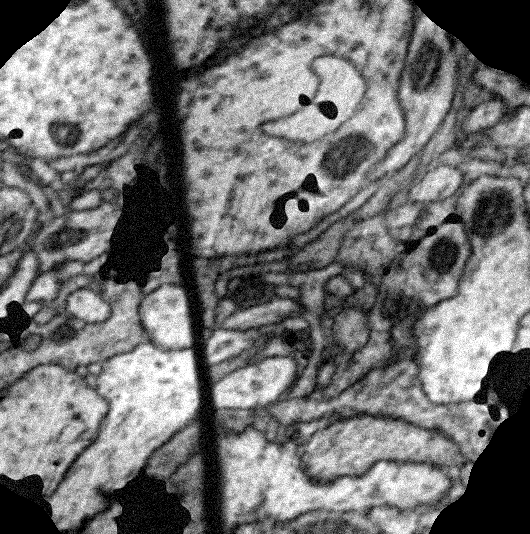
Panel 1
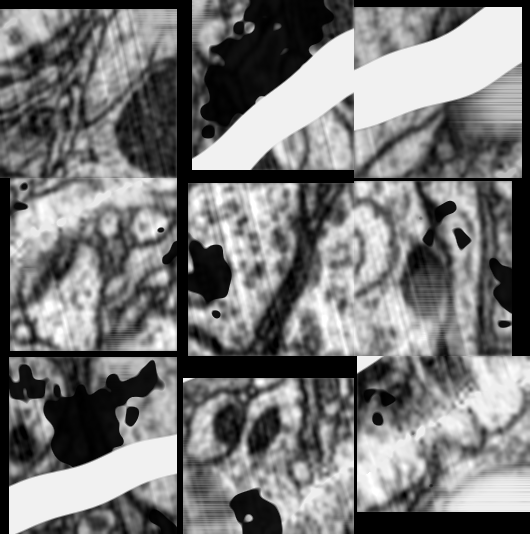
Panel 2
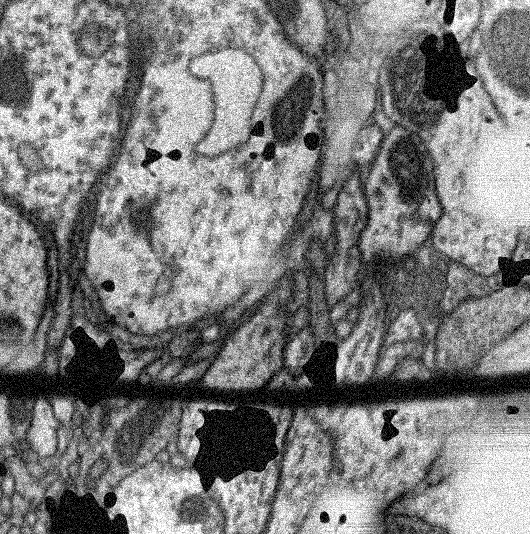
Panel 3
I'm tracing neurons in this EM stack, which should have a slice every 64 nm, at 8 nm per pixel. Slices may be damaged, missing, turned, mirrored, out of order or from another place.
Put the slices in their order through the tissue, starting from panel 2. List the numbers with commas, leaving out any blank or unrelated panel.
2, 1, 3

